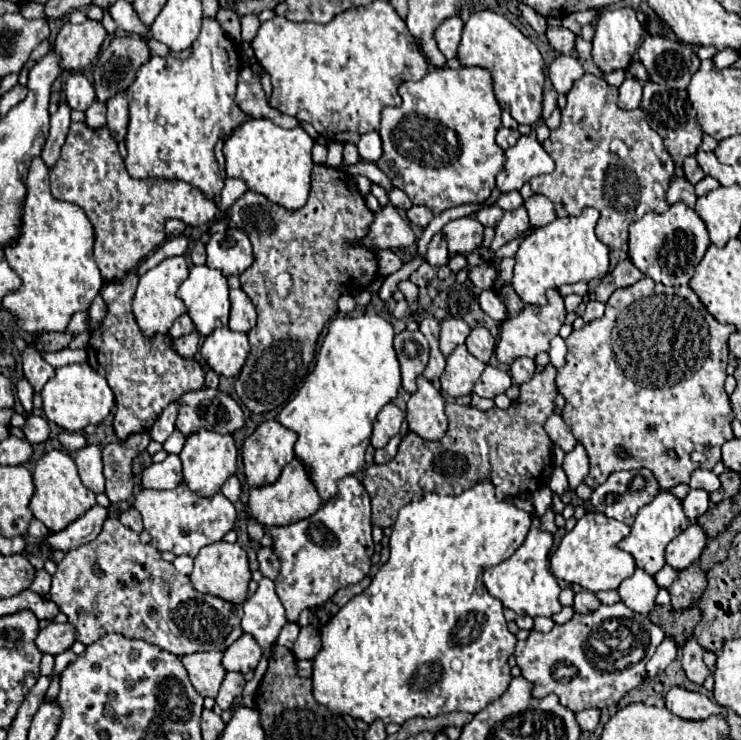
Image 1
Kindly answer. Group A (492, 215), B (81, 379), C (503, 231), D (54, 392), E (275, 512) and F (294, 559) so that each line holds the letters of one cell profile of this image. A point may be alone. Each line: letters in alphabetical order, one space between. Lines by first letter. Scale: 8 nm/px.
A
B D
C
E
F

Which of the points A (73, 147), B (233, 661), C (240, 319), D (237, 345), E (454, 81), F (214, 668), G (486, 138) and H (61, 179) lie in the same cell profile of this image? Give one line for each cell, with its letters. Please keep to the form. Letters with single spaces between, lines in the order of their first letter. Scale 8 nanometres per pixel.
A H
B
C
D
E G
F

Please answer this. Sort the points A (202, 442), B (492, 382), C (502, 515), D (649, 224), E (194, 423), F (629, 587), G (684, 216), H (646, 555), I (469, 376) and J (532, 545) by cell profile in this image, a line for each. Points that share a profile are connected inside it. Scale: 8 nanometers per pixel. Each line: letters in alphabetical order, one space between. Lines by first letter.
A
B
C
D G
E
F
H
I
J

